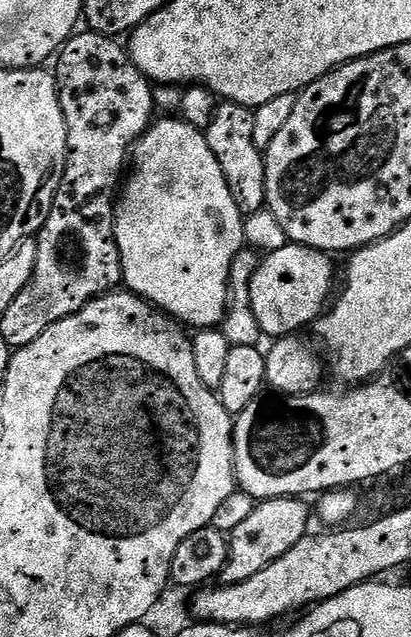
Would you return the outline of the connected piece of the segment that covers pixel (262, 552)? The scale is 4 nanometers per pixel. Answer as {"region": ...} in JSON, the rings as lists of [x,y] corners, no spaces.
{"region":[[[275,497],[259,502],[254,511],[250,511],[250,516],[239,527],[234,527],[230,534],[228,558],[224,570],[220,572],[219,580],[225,585],[242,583],[250,579],[250,575],[258,575],[258,571],[270,567],[270,563],[286,555],[286,551],[290,551],[294,543],[309,536],[308,503],[299,497]]]}

